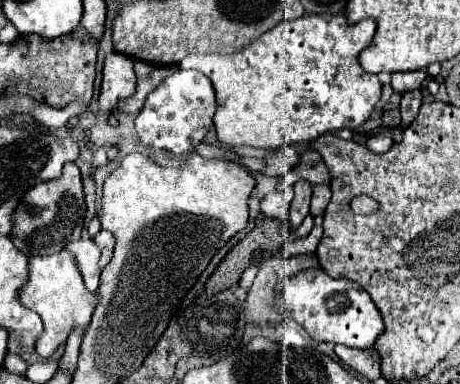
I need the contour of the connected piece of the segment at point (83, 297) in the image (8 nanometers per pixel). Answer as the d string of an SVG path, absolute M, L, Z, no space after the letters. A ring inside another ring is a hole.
M60 251L48 257L30 257L30 279L20 291L20 301L24 307L36 311L44 323L44 333L36 343L36 353L40 357L50 357L60 345L66 343L74 327L88 327L98 299L100 297L96 293L88 293L84 287L82 275L78 273L78 267L70 253Z

